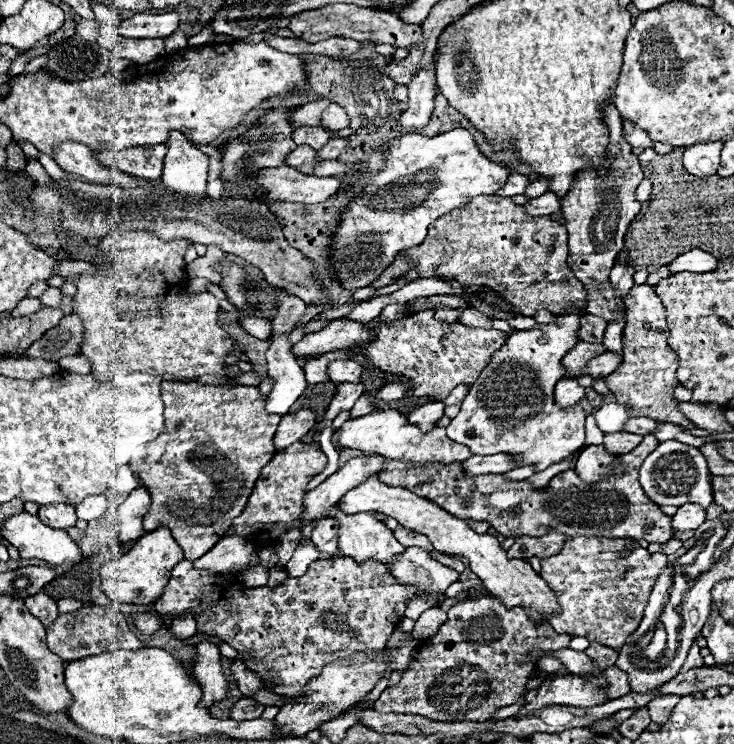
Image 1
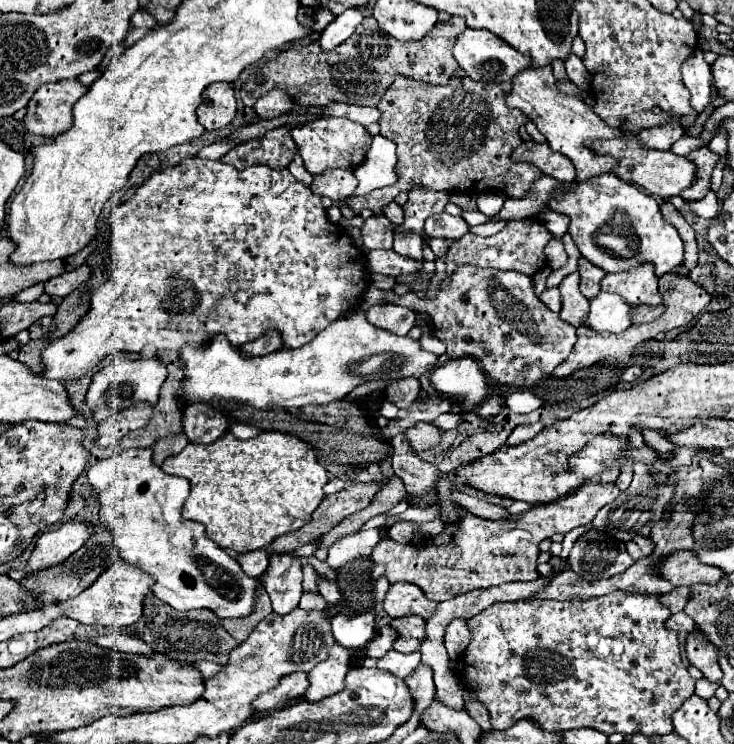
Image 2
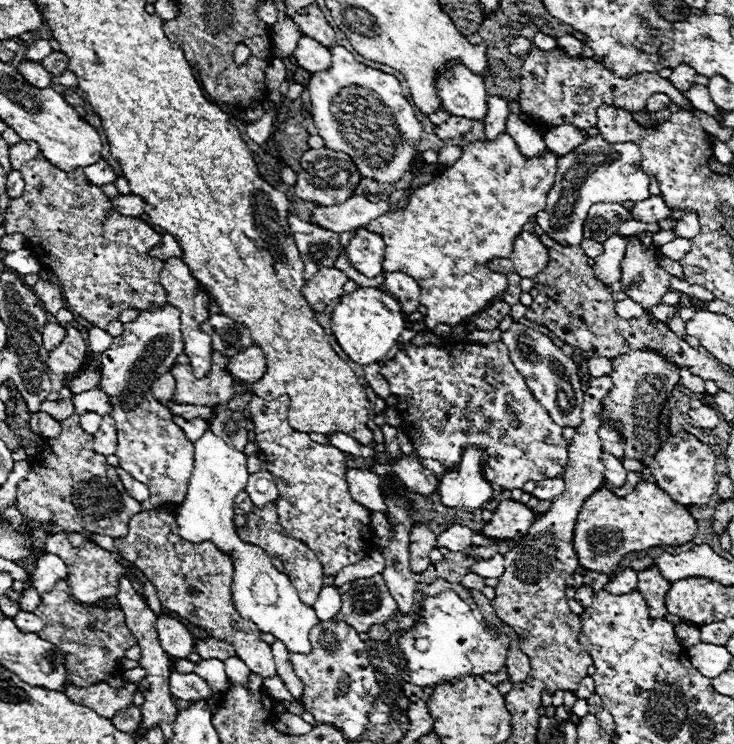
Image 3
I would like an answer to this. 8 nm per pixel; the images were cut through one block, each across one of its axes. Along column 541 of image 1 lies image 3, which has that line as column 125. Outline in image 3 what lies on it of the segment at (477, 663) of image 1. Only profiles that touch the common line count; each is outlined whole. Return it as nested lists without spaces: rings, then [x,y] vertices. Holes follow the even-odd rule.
[[[58,580],[56,586],[42,596],[42,602],[34,614],[46,624],[40,636],[66,652],[68,680],[80,688],[104,682],[108,676],[120,674],[120,660],[124,658],[124,652],[136,644],[136,638],[126,628],[124,614],[118,606],[84,606],[74,600],[66,580]]]

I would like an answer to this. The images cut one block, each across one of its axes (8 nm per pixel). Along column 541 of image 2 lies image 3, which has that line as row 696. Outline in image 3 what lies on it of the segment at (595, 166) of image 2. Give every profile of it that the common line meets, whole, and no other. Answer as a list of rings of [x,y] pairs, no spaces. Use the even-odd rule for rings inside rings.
[[[106,682],[92,684],[88,688],[76,688],[68,684],[64,688],[64,694],[74,700],[76,704],[86,704],[100,716],[112,718],[118,710],[124,710],[132,706],[132,694],[138,690],[138,684],[124,684],[122,690],[116,690],[108,686]]]

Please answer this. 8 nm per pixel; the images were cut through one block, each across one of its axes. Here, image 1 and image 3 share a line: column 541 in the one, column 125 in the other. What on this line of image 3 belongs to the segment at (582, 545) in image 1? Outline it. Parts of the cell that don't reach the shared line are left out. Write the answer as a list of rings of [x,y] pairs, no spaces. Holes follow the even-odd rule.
[[[58,532],[58,534],[50,534],[50,536],[48,536],[48,540],[46,540],[46,544],[44,544],[44,552],[48,552],[48,554],[58,554],[58,556],[64,560],[64,564],[66,564],[66,568],[68,568],[66,582],[68,582],[68,586],[74,590],[72,596],[74,596],[78,602],[82,602],[82,604],[94,604],[94,602],[98,602],[98,600],[116,596],[116,592],[118,592],[118,578],[120,578],[120,576],[130,578],[132,584],[134,584],[134,588],[142,594],[138,580],[136,580],[134,576],[130,576],[130,574],[120,566],[120,558],[118,558],[116,554],[112,554],[112,552],[102,550],[100,546],[96,546],[96,544],[92,544],[92,542],[84,542],[82,548],[74,548],[74,546],[70,544],[70,540],[68,540],[68,534],[66,534],[66,532]]]

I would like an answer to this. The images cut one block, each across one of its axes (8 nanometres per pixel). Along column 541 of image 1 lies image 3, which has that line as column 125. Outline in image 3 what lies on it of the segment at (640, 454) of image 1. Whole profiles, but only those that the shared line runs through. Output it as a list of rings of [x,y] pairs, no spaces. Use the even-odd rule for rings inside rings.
[[[70,416],[62,422],[62,432],[56,438],[46,440],[42,446],[42,452],[38,454],[38,460],[32,462],[32,470],[28,472],[26,480],[18,484],[18,510],[24,518],[34,522],[52,522],[50,532],[94,532],[94,534],[106,534],[106,536],[126,536],[128,534],[128,522],[130,518],[140,512],[140,502],[128,496],[126,488],[122,486],[116,470],[108,466],[106,458],[96,454],[92,450],[94,438],[86,434],[76,416]]]

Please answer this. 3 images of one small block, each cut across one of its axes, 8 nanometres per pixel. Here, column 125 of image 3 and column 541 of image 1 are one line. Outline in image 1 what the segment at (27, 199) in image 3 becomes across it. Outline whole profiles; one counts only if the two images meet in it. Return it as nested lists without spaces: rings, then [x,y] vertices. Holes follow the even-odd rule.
[[[496,194],[474,198],[464,208],[456,208],[436,218],[430,224],[428,236],[422,244],[406,248],[402,256],[410,258],[414,264],[412,270],[418,272],[418,278],[440,278],[444,282],[476,286],[480,292],[490,290],[500,296],[500,300],[510,302],[512,312],[520,316],[536,316],[540,310],[548,310],[552,314],[564,314],[568,310],[586,312],[586,288],[580,280],[576,280],[572,268],[568,266],[566,228],[550,216],[528,216],[524,206]]]

